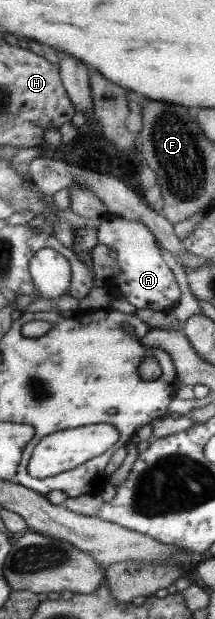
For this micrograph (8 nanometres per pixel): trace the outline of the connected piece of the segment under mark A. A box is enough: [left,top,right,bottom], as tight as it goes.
[97,217,181,311]

